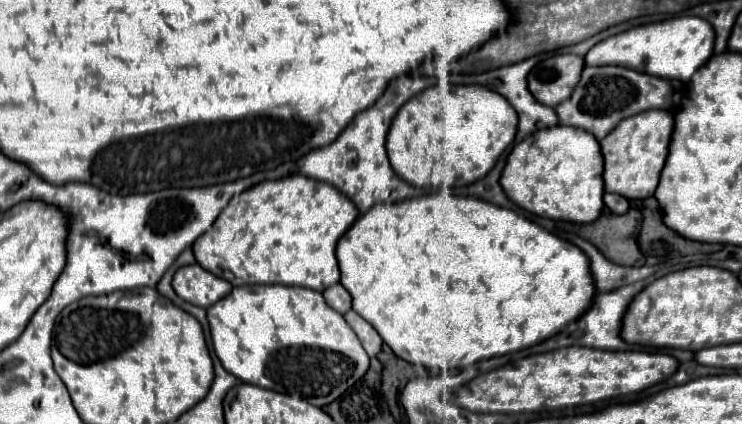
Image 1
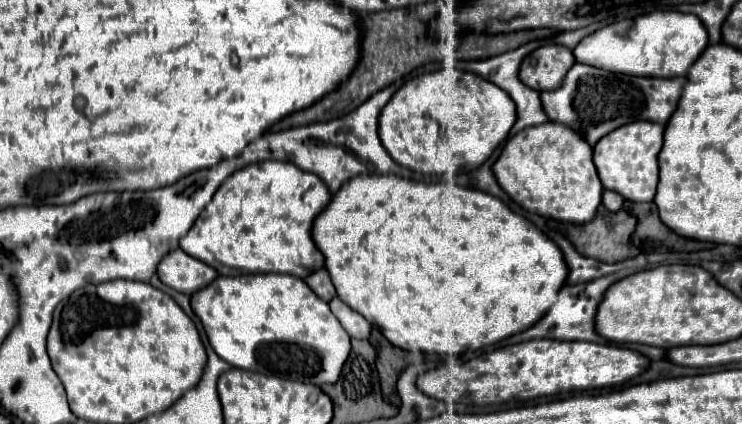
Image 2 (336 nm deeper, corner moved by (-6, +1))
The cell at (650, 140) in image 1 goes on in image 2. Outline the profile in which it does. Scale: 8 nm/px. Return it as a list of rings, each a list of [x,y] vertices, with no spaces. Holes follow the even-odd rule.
[[[632,122],[600,138],[594,146],[594,164],[602,186],[620,192],[632,202],[650,202],[658,186],[658,152],[662,148],[664,126],[652,122]]]

